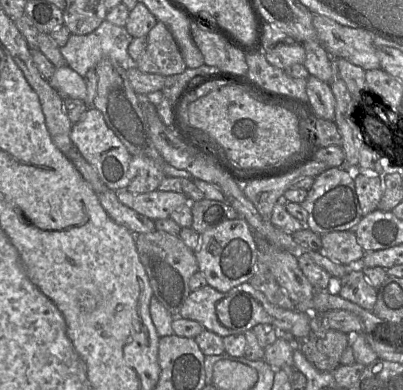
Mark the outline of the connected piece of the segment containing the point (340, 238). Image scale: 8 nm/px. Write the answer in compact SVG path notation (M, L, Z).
M353 230L333 231L321 235L322 248L318 251L345 266L359 264L365 254Z

